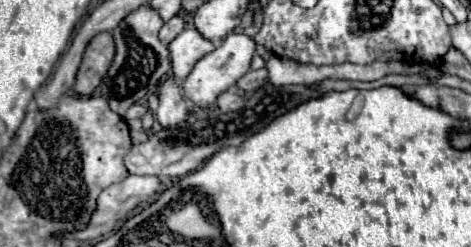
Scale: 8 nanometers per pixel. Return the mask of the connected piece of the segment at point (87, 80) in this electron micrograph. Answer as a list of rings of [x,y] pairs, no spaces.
[[[110,32],[96,34],[84,52],[84,62],[80,64],[80,70],[76,74],[74,92],[80,96],[90,96],[102,78],[106,76],[106,70],[110,68],[114,60],[114,40]]]

